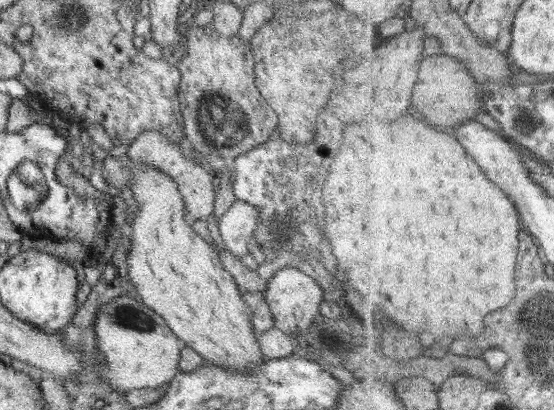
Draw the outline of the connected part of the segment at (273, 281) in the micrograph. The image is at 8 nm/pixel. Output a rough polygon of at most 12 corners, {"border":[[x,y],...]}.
{"border":[[297,267],[278,270],[265,301],[278,330],[310,326],[322,288]]}

